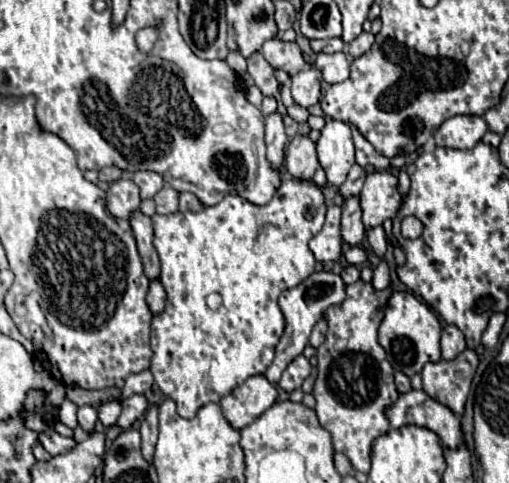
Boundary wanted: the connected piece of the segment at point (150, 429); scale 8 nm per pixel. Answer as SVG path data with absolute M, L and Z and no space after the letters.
M150 405L144 419L140 421L140 433L142 433L142 455L148 463L154 459L154 445L158 441L158 407Z

